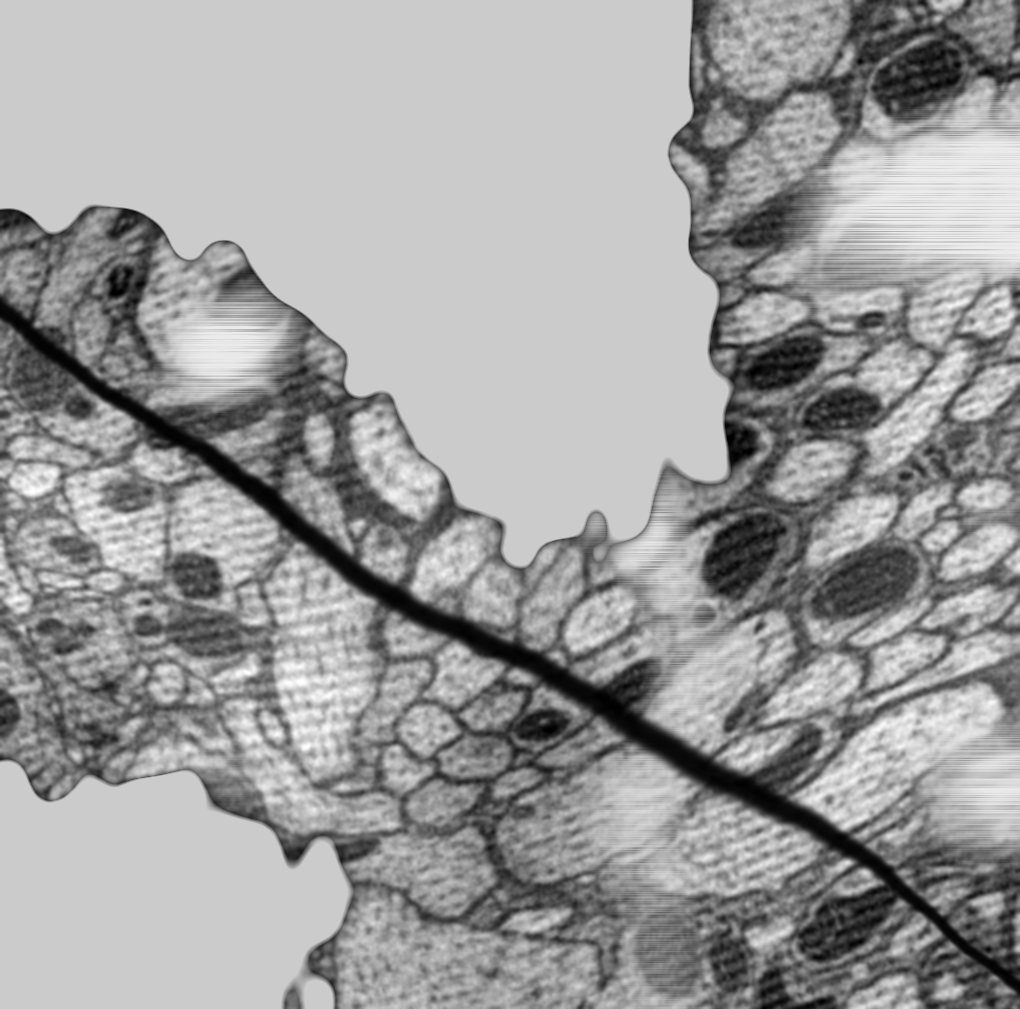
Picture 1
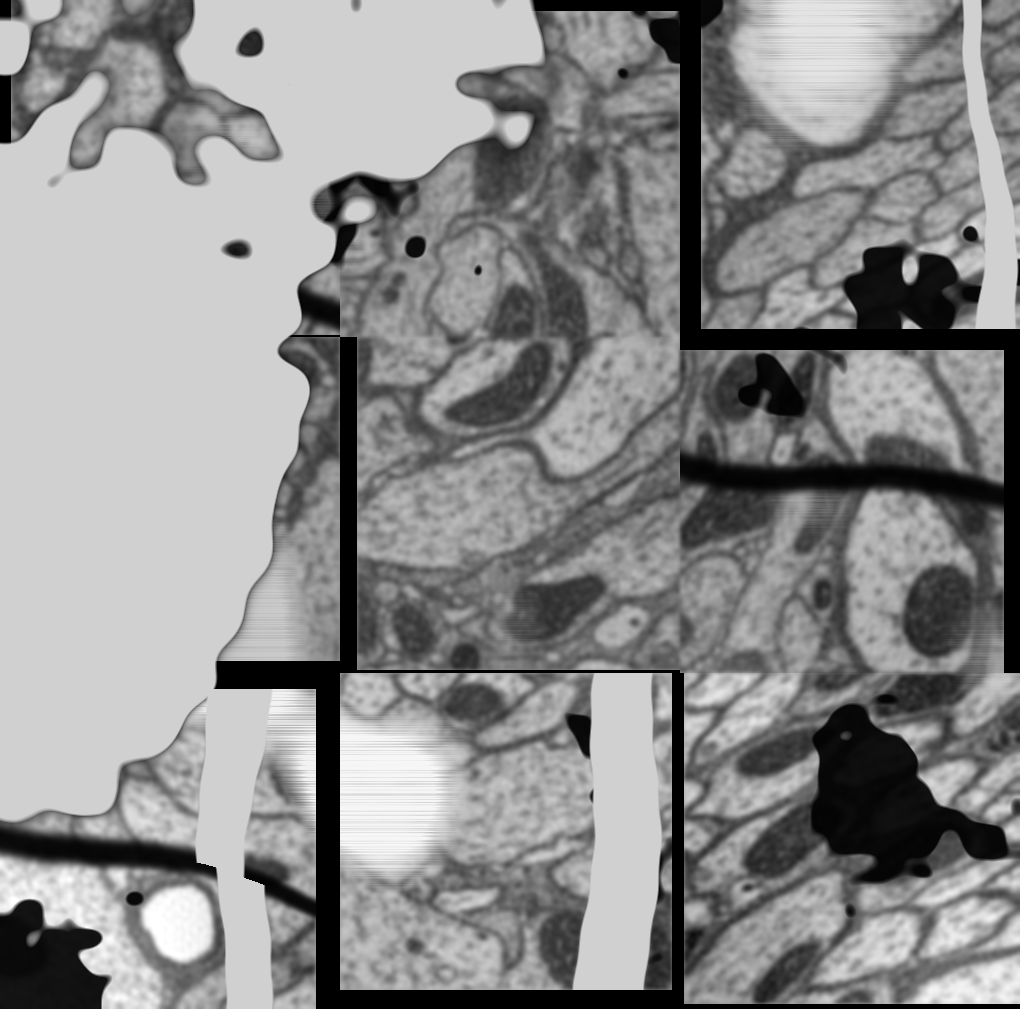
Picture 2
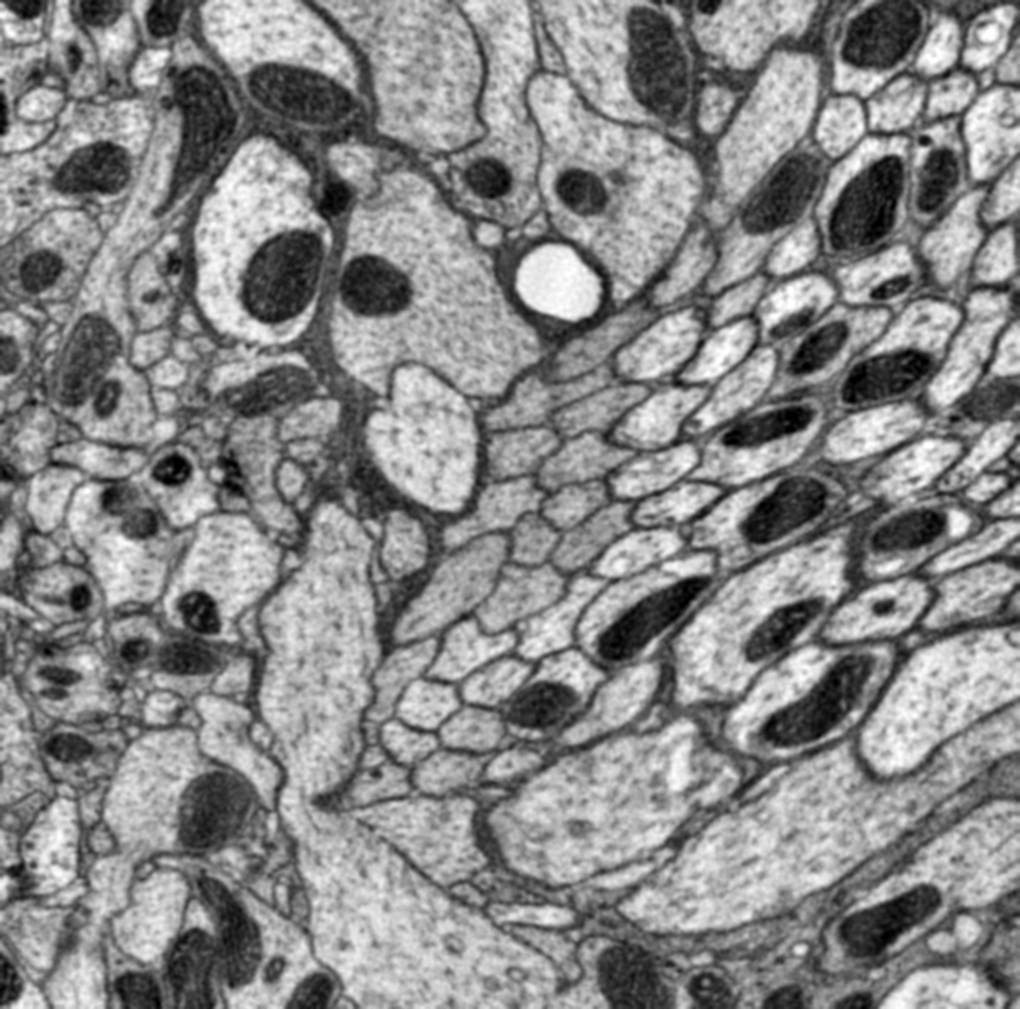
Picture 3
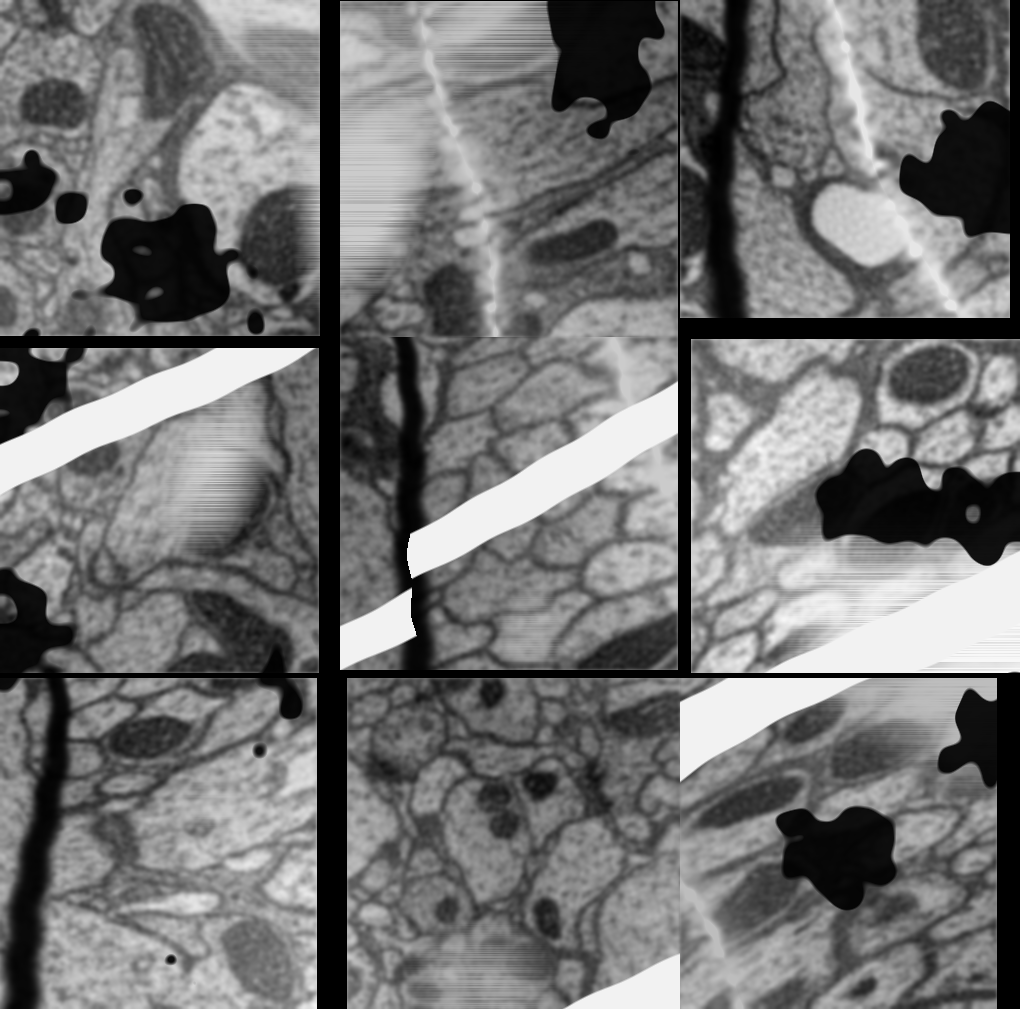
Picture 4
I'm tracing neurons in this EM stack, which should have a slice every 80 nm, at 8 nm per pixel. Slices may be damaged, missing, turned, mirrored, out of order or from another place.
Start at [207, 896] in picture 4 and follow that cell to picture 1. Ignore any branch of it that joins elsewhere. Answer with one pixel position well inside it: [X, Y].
[534, 922]

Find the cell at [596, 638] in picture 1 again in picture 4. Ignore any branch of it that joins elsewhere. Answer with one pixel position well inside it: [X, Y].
[628, 566]

